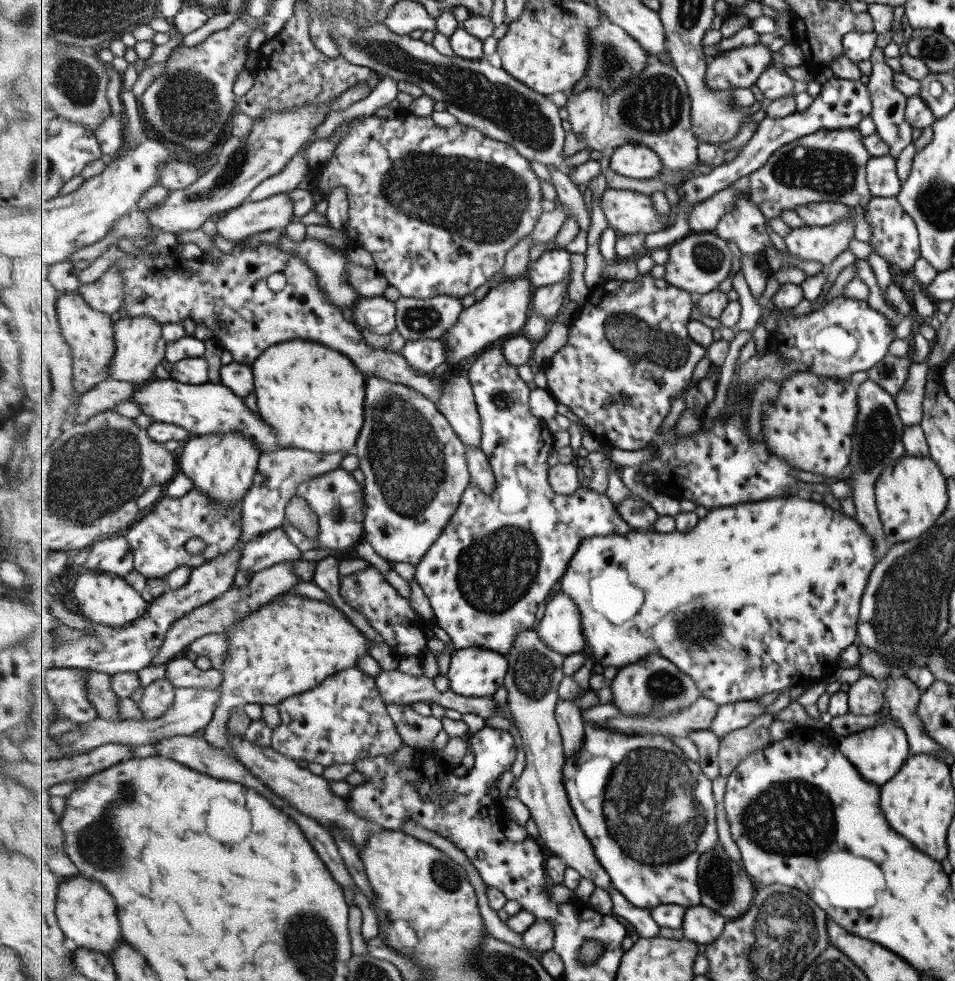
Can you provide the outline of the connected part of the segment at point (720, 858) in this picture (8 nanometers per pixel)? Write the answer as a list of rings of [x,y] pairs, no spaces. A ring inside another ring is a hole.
[[[723,841],[714,849],[701,855],[699,863],[699,886],[702,888],[702,904],[727,918],[741,918],[749,913],[756,898],[755,884],[742,862],[733,860]]]

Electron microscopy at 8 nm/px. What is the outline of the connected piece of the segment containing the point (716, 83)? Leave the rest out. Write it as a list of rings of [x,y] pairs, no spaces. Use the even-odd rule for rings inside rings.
[[[761,43],[724,51],[716,58],[710,59],[707,85],[713,91],[756,85],[761,74],[774,62],[773,53]]]

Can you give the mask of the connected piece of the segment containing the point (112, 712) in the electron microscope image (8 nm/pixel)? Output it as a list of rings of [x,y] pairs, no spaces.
[[[89,671],[88,697],[98,711],[98,716],[112,721],[121,721],[119,695],[113,690],[112,675]]]

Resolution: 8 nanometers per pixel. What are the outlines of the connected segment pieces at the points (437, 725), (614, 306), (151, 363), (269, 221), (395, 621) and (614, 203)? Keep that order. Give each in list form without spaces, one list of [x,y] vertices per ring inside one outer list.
[[[388,705],[390,715],[403,737],[404,744],[414,749],[427,749],[443,730],[441,719],[432,714],[423,716],[412,705]]]
[[[642,274],[637,281],[625,281],[622,279],[602,280],[595,288],[590,290],[587,301],[583,304],[579,315],[570,328],[568,343],[549,361],[545,367],[548,376],[548,390],[554,395],[559,403],[566,405],[577,416],[589,431],[591,431],[600,442],[610,449],[621,449],[623,451],[636,451],[648,448],[652,441],[658,436],[663,421],[667,419],[674,408],[674,403],[682,398],[688,386],[694,378],[695,369],[699,362],[707,354],[707,348],[695,342],[688,331],[691,319],[691,310],[697,301],[691,296],[692,292],[677,288],[669,284],[664,278],[653,278],[651,275]]]
[[[152,316],[123,317],[114,324],[116,332],[116,355],[110,364],[110,378],[132,382],[140,387],[153,378],[158,366],[166,361],[167,339],[159,321]]]
[[[290,193],[278,194],[257,202],[245,202],[217,217],[216,232],[227,240],[239,241],[255,234],[281,229],[293,221],[295,208]]]
[[[369,566],[365,570],[355,571],[353,574],[340,577],[340,582],[340,596],[349,606],[367,618],[369,624],[383,636],[384,642],[389,646],[401,646],[401,644],[405,646],[407,644],[409,656],[421,654],[421,650],[428,646],[427,622],[413,610],[409,599],[403,598],[397,592],[397,588],[393,588],[393,584],[389,584],[387,578],[379,570]]]
[[[605,190],[601,209],[609,229],[619,234],[651,234],[667,229],[667,215],[657,216],[651,198],[633,190]]]

